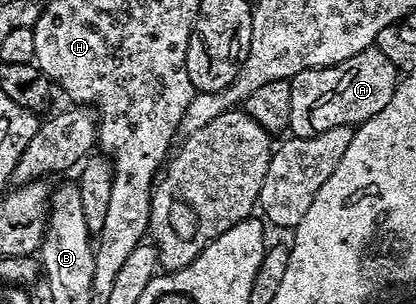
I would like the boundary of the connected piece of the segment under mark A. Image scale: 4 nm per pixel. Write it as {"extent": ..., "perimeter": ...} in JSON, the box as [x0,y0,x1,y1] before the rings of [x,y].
{"extent":[289,46,400,136],"perimeter":[[[377,46],[327,68],[313,68],[296,74],[290,80],[292,110],[289,131],[296,136],[315,136],[336,126],[350,128],[380,114],[398,88],[400,73]]]}

